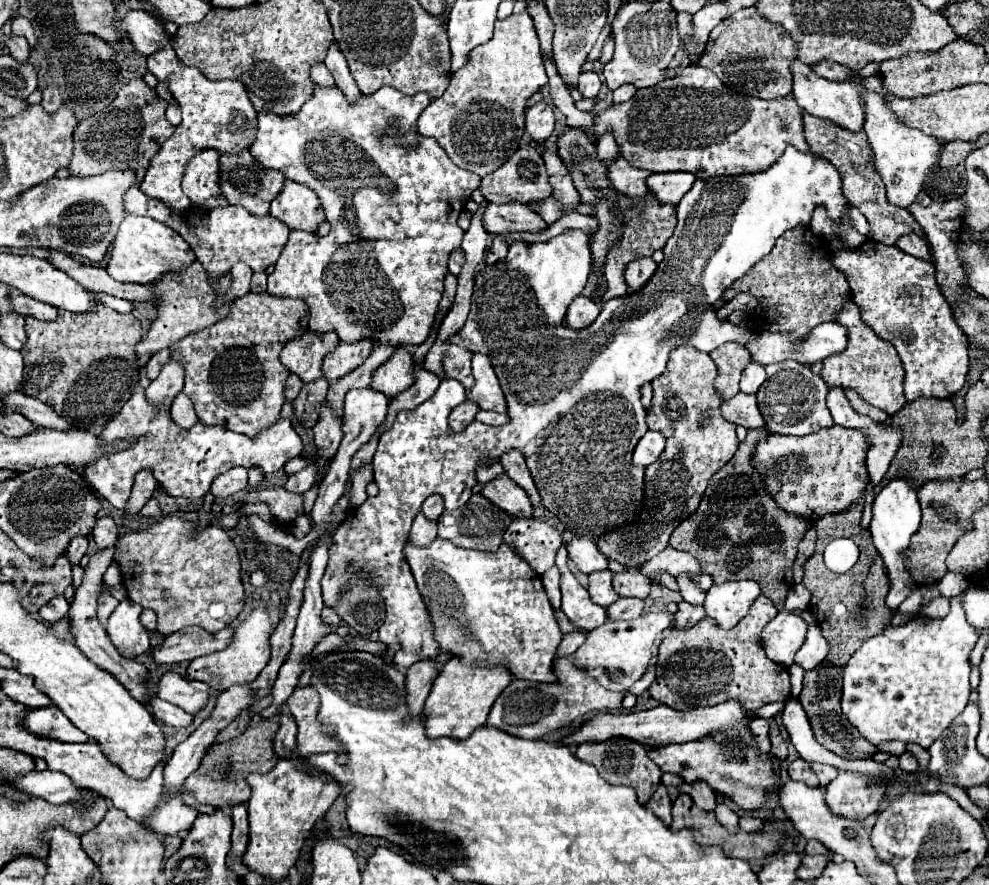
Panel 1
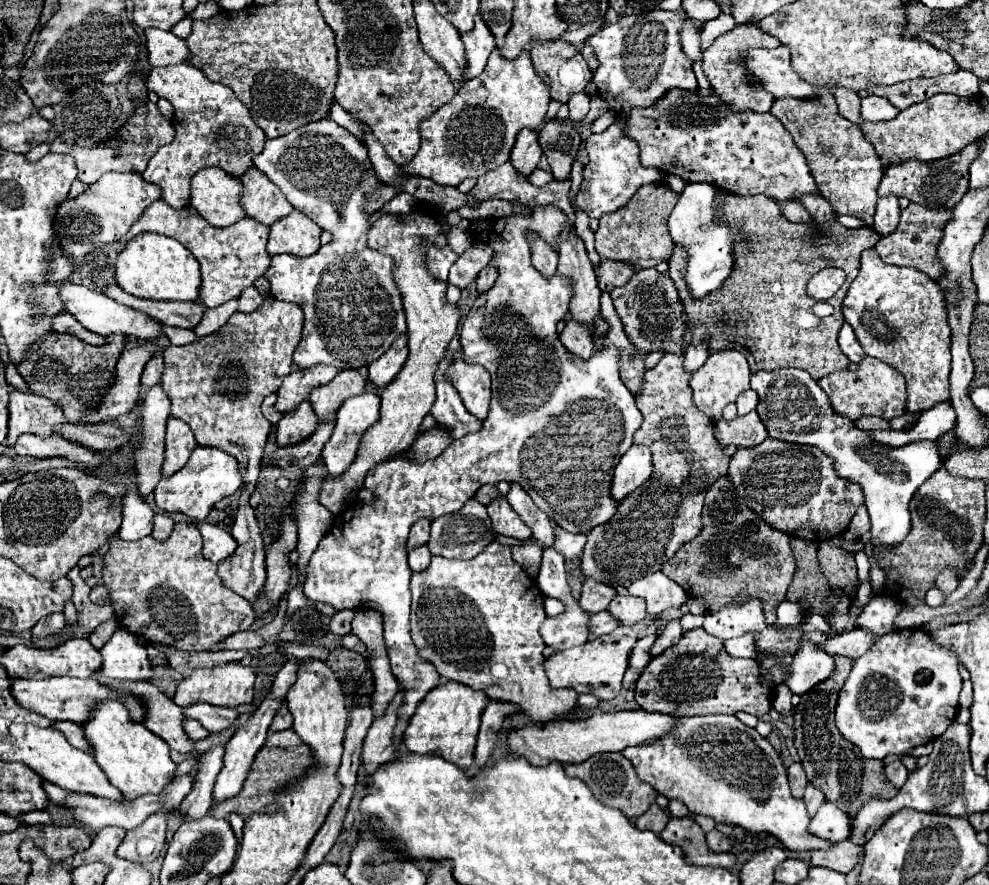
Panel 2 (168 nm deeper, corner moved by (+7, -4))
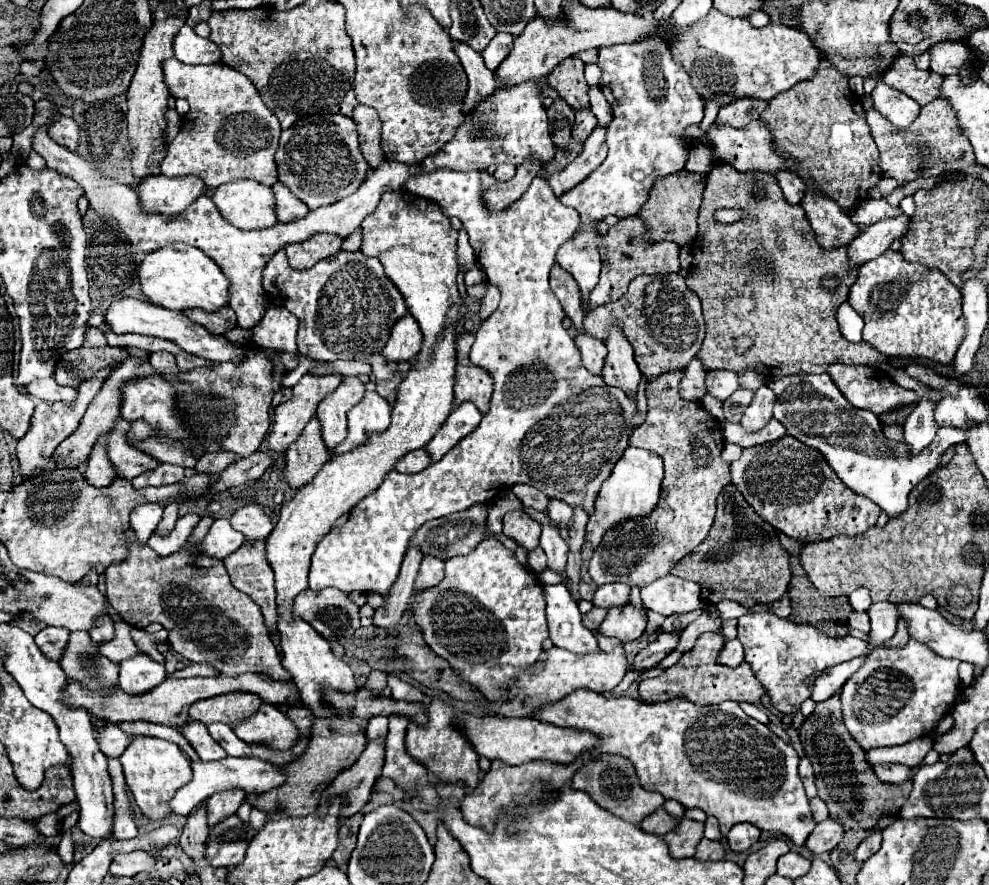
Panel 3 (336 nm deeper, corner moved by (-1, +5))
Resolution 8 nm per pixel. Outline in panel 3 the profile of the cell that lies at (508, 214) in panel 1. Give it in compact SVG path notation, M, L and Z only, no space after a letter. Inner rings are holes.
M553 265L553 269L551 269L551 289L557 295L557 299L561 301L565 315L571 319L575 333L581 335L585 311L581 307L581 293L579 293L577 283L573 283L573 279L569 279L569 275L565 275L557 265Z

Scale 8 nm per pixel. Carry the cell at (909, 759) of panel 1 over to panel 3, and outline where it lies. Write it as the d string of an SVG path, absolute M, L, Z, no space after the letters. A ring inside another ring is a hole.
M877 765L873 771L883 783L903 783L911 777L911 769L901 765Z

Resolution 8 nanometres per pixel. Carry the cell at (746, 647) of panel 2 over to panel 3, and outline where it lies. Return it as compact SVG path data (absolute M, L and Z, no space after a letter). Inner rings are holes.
M737 639L727 641L721 649L721 655L717 655L717 663L725 667L736 668L744 660L744 649Z

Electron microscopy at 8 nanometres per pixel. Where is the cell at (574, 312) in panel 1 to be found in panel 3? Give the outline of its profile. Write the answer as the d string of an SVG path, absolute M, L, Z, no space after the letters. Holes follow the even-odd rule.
M577 335L575 343L583 355L583 365L593 373L593 375L601 375L601 369L605 365L605 355L607 355L607 347L603 341L593 339L589 335Z

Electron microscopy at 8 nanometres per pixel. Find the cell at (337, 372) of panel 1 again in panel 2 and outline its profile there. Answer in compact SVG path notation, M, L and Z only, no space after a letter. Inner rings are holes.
M345 368L345 370L339 370L339 374L329 384L321 384L321 386L313 388L309 402L319 420L325 420L325 416L333 416L333 420L335 420L335 412L343 404L343 400L349 396L355 396L355 394L361 394L363 390L365 390L365 378L361 376L361 372L357 368Z

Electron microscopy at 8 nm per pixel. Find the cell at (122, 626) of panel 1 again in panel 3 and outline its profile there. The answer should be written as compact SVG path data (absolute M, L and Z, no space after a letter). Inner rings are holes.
M137 655L127 663L119 663L119 687L129 695L143 695L157 687L165 677L165 665L155 663L147 655Z

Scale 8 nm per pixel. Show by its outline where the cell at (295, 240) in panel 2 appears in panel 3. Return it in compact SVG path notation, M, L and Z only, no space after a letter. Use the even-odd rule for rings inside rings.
M313 235L313 239L305 243L289 245L285 247L285 251L289 265L293 269L303 271L303 269L311 269L321 259L337 255L341 251L341 243L343 239L337 239L337 235Z

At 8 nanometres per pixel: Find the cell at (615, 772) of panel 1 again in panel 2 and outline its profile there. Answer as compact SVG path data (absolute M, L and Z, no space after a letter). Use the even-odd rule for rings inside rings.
M603 752L591 756L581 764L565 764L565 772L569 776L581 778L593 790L597 800L601 800L605 806L619 808L627 818L641 816L657 798L655 788L637 776L633 764L621 752Z

